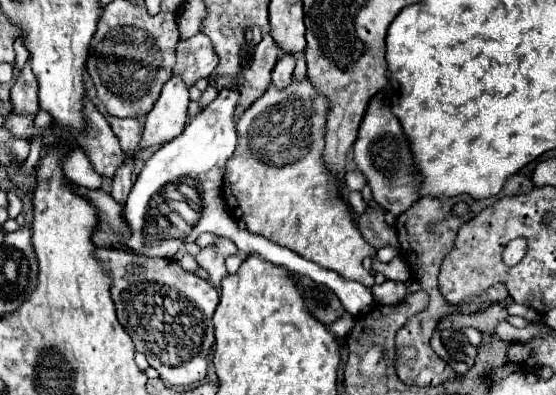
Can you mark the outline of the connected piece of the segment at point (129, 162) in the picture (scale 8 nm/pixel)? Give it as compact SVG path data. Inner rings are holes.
M125 157L125 165L121 165L121 169L117 169L117 173L113 175L113 191L111 191L113 199L121 205L125 203L125 199L131 191L131 185L133 185L131 173L133 173L133 159Z

